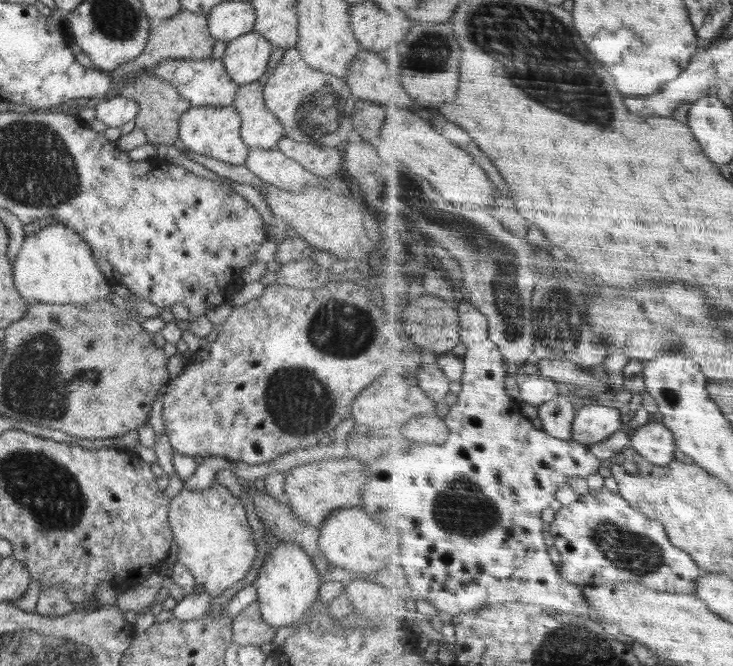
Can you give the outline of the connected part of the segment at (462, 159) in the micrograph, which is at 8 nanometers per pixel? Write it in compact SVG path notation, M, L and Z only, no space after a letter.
M388 109L376 149L380 158L391 166L410 168L428 179L450 202L470 204L472 208L492 208L496 204L494 182L474 155L454 144L450 137L436 130L431 121L421 118L416 110Z

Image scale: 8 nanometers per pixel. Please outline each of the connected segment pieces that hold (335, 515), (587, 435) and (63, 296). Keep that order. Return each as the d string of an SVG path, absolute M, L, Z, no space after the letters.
M360 507L339 508L326 516L319 527L318 547L331 564L352 574L374 578L386 566L401 566L402 529L392 531L368 516Z
M581 406L574 424L574 440L588 446L606 441L622 429L624 418L620 409L612 406Z
M62 223L49 225L23 241L12 263L14 285L27 305L34 302L83 305L110 299L114 283L102 274L92 253L89 243L74 230Z

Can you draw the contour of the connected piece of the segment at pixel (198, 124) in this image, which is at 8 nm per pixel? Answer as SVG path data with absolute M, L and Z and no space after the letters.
M191 106L180 116L178 124L178 136L187 150L228 164L245 164L249 146L242 140L240 115L233 106Z

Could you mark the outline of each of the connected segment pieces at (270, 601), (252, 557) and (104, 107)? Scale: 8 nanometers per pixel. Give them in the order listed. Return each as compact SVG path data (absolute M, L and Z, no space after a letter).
M277 539L272 546L270 560L260 568L253 582L258 589L261 617L277 629L296 624L306 614L306 610L310 610L319 596L318 589L322 582L312 559L298 544Z
M184 486L169 501L169 525L179 547L177 561L190 570L197 589L210 596L217 597L240 582L258 560L258 546L246 521L244 504L224 486L207 490L188 490Z
M121 94L102 98L96 101L93 107L96 118L108 127L118 126L118 128L121 128L126 122L134 120L138 114L138 103L132 99L123 97Z

